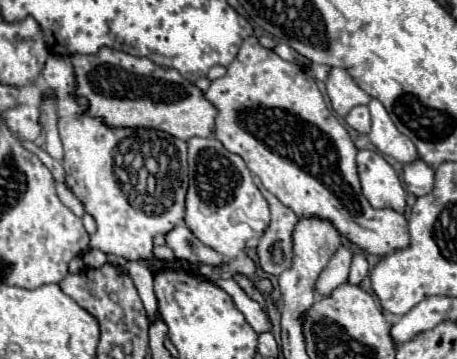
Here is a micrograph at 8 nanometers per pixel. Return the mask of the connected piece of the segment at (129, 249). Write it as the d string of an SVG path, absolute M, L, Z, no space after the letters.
M50 55L42 77L56 93L66 185L98 223L96 233L90 235L90 247L132 261L152 261L154 235L166 235L184 221L186 141L156 129L108 127L100 117L90 117L88 101L74 95L76 75L66 55Z

